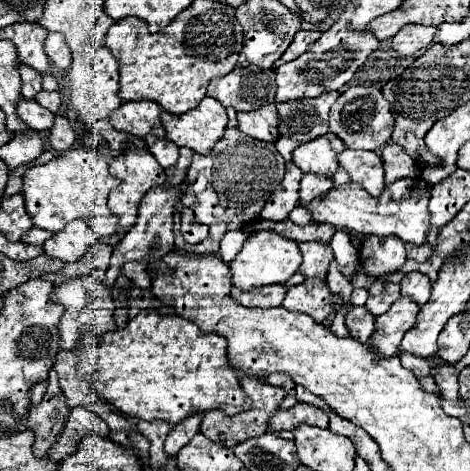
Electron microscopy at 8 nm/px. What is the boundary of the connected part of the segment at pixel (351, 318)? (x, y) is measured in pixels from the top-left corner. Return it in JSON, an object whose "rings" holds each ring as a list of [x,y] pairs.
{"rings":[[[352,307],[344,317],[346,329],[350,337],[358,339],[360,343],[370,343],[370,335],[374,333],[374,317],[366,307]]]}

